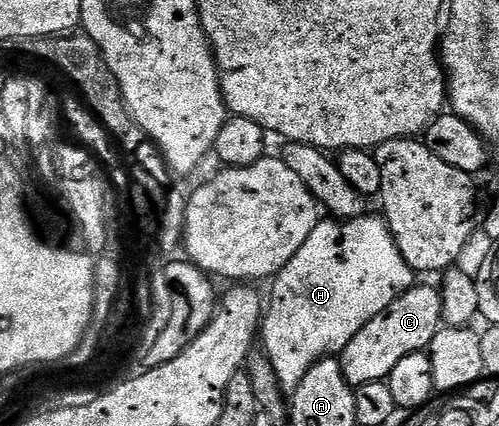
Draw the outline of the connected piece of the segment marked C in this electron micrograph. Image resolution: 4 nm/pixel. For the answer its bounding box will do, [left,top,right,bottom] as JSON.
[338,283,442,387]

